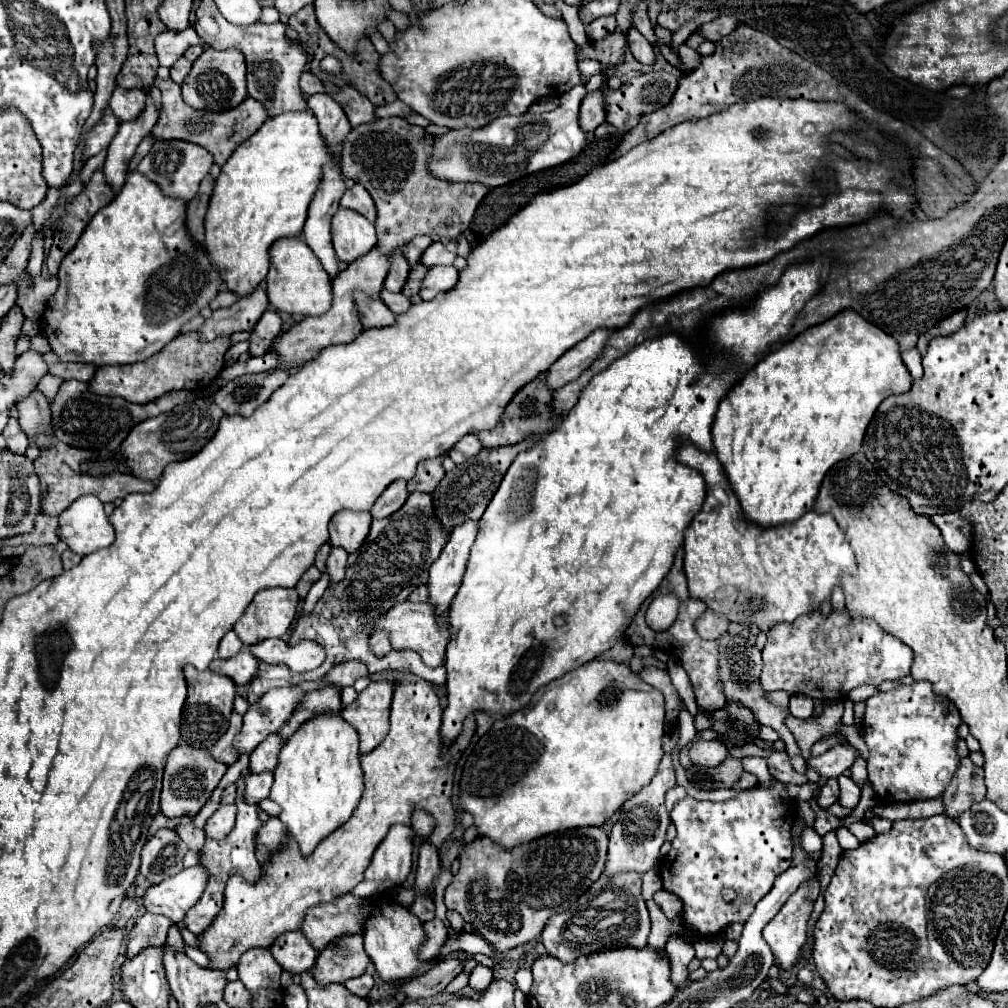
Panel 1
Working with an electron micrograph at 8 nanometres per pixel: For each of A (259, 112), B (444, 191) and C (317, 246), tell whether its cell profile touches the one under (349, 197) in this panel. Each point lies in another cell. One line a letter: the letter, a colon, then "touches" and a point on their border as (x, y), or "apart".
A: apart
B: touches (370, 197)
C: touches (341, 197)

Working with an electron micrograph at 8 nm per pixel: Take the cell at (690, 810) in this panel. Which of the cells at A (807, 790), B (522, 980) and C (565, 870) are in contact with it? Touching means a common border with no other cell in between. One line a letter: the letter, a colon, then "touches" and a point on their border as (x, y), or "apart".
A: touches (788, 793)
B: apart
C: apart

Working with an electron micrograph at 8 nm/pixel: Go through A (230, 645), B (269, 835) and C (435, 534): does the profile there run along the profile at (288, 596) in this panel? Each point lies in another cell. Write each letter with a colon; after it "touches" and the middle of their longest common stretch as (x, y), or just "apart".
A: touches (239, 637)
B: apart
C: touches (294, 622)

